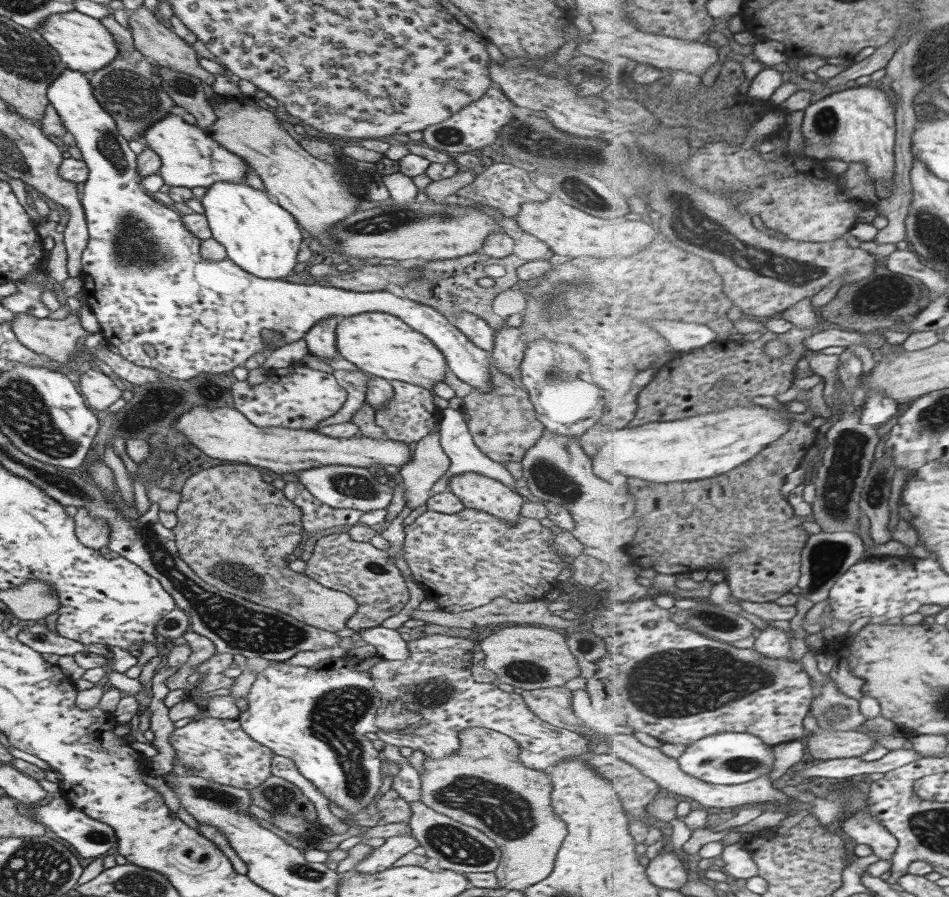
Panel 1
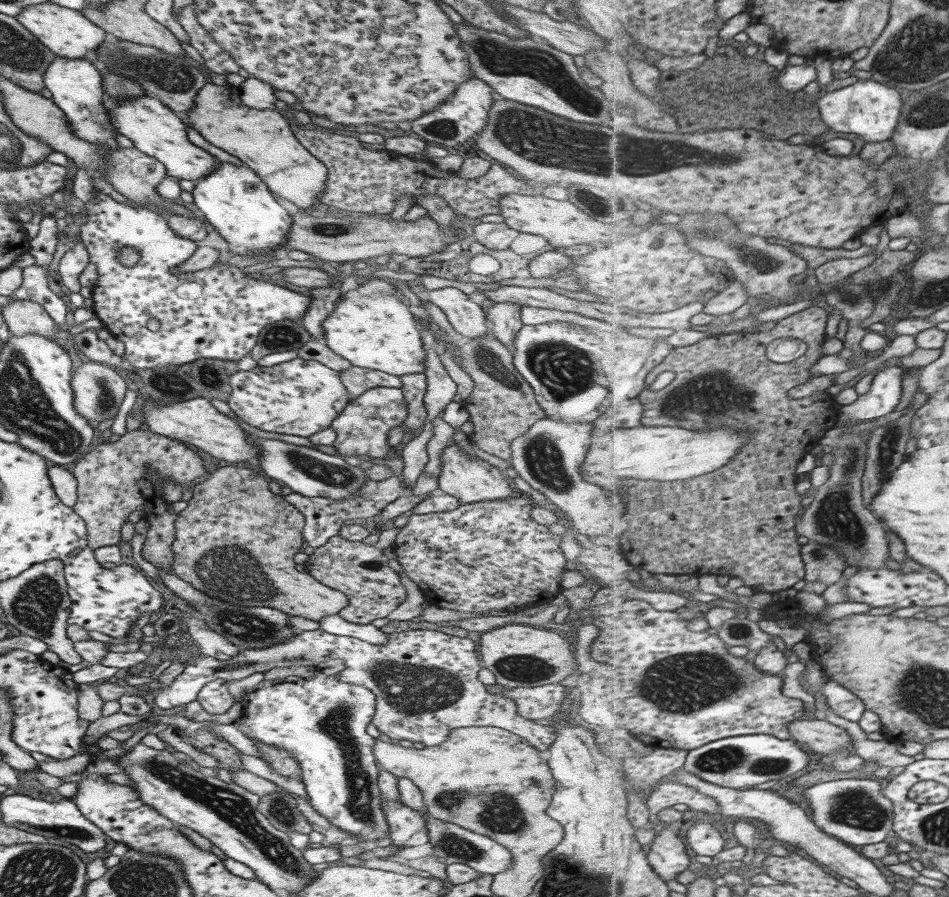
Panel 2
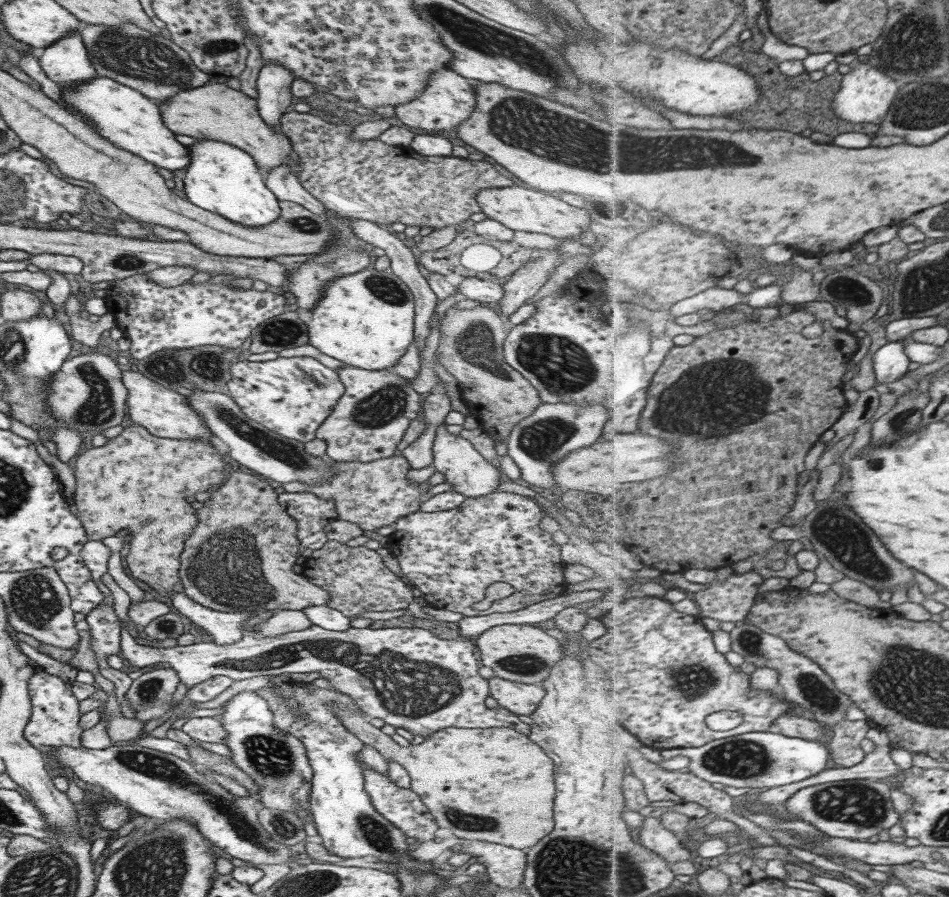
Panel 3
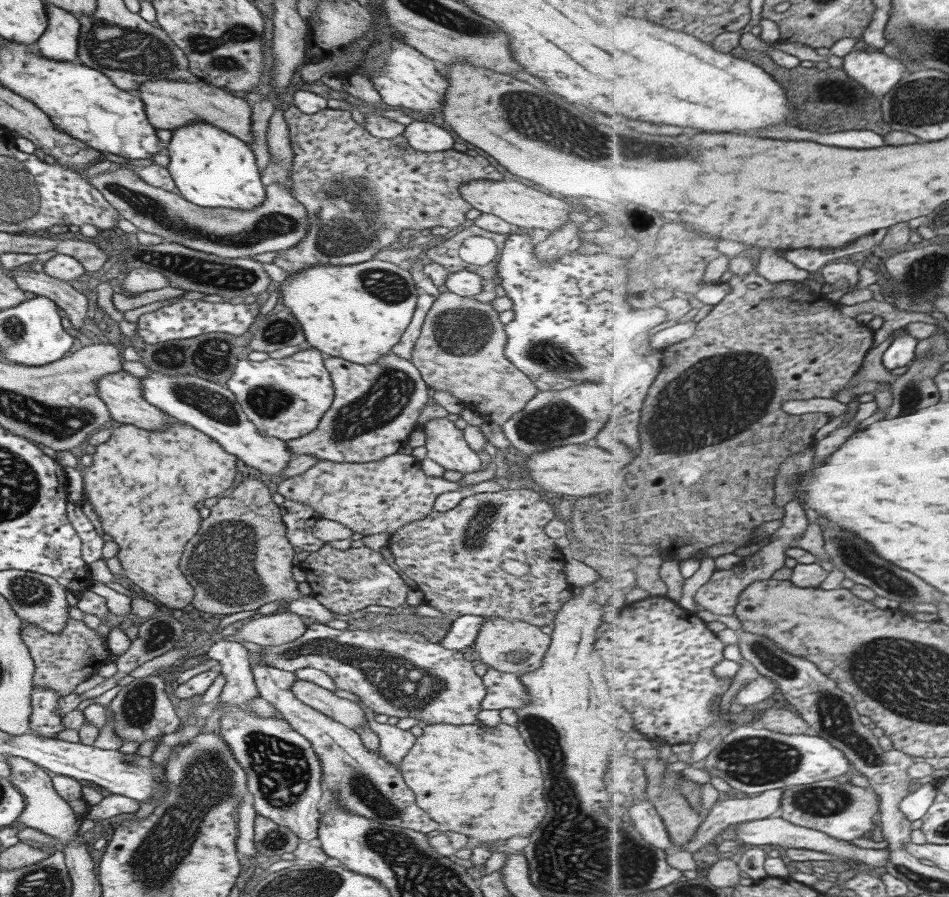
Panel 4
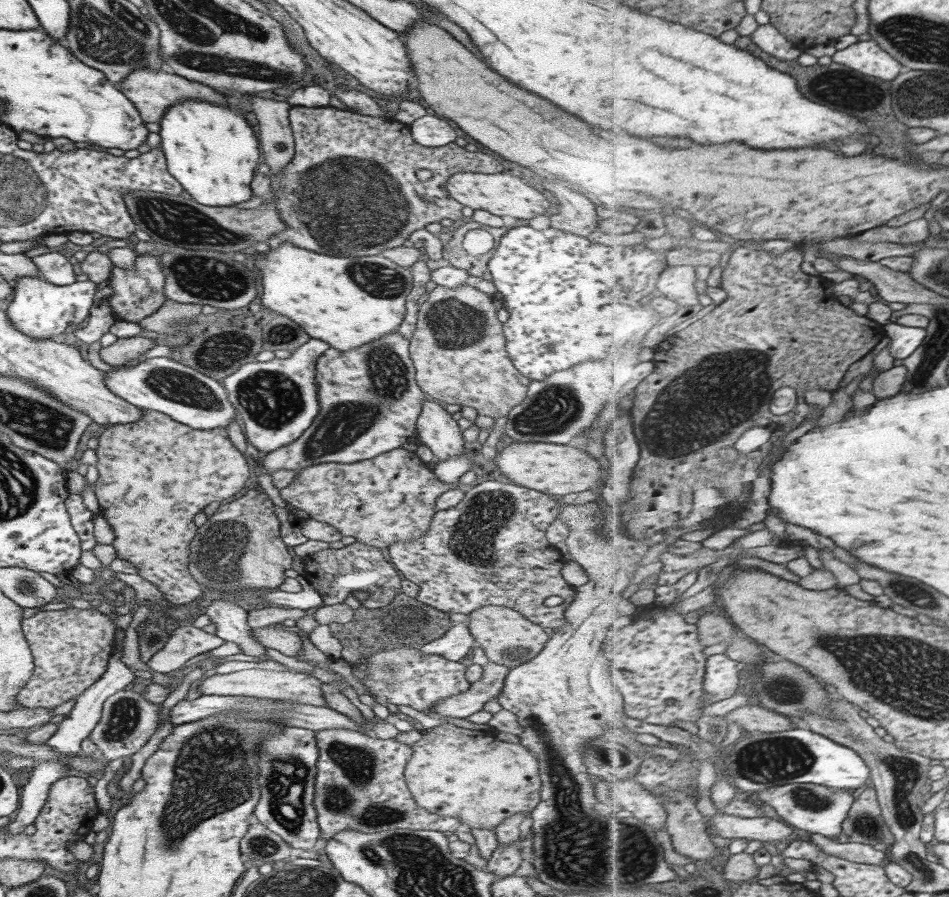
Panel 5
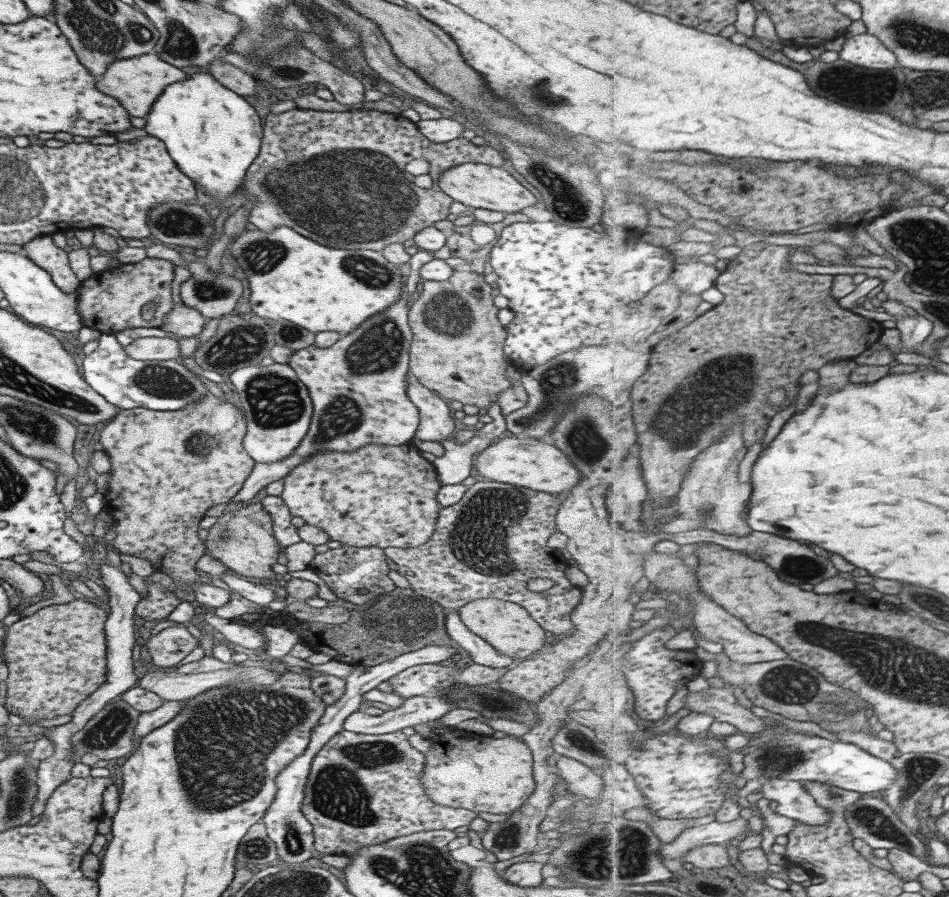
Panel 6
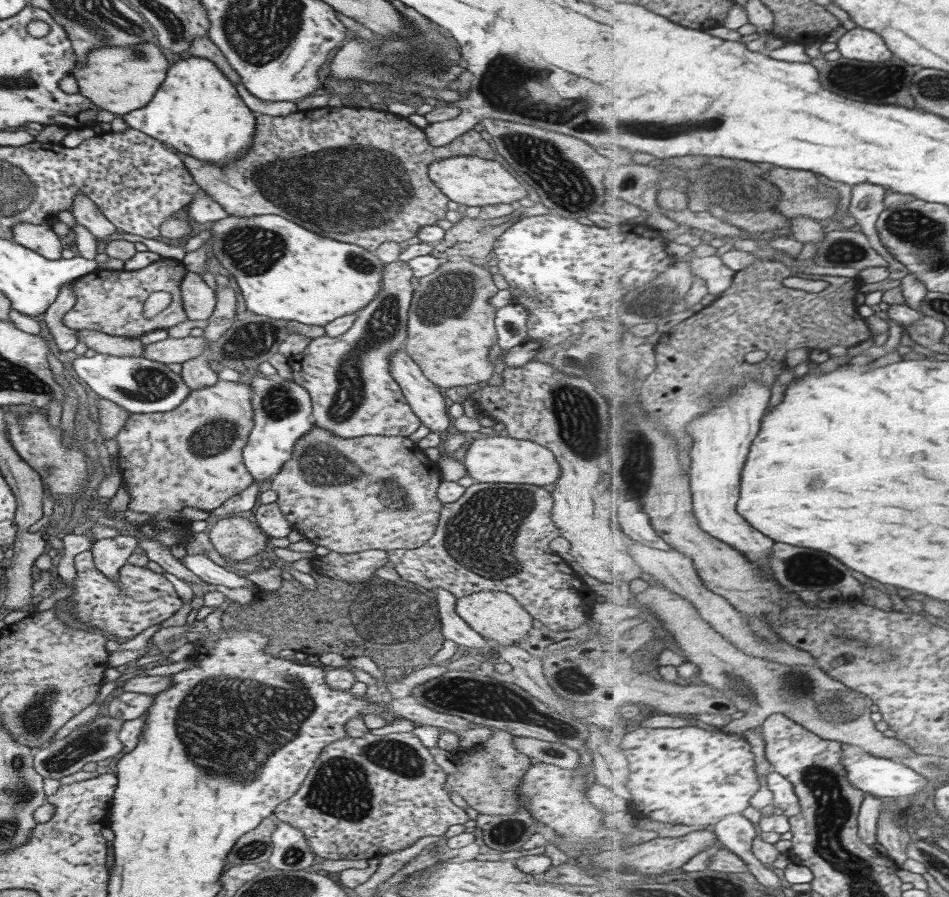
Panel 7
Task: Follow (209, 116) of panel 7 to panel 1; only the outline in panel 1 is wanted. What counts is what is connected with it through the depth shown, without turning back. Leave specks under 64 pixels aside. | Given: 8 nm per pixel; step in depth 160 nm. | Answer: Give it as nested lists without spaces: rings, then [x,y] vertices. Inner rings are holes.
[[[215,182],[206,188],[200,203],[211,238],[224,247],[226,258],[241,270],[266,279],[293,274],[292,268],[297,263],[295,255],[302,239],[299,224],[265,190],[244,183]]]

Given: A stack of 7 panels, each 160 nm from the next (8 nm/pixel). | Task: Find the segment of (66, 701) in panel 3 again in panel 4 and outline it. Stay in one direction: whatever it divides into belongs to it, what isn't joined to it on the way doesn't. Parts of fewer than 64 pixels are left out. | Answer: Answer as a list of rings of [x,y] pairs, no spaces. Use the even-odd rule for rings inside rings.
[[[38,686],[30,694],[31,716],[29,718],[29,731],[31,734],[43,738],[54,738],[55,733],[65,729],[61,725],[61,715],[57,713],[56,702],[61,697],[54,690]]]

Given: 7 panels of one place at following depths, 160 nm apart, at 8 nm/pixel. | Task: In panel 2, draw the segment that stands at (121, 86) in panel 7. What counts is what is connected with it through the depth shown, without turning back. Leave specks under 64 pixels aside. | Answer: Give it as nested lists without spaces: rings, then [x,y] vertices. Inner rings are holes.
[[[205,83],[195,94],[193,103],[195,103],[193,110],[189,110],[183,117],[185,126],[193,127],[193,130],[197,131],[209,144],[239,159],[242,165],[261,179],[261,182],[271,192],[274,192],[279,198],[292,202],[299,210],[309,210],[315,201],[318,202],[318,196],[325,185],[325,178],[327,178],[325,166],[312,154],[309,154],[309,151],[303,149],[293,137],[288,115],[280,115],[275,108],[272,110],[248,108],[240,102],[238,91],[226,85],[219,86],[213,83]]]

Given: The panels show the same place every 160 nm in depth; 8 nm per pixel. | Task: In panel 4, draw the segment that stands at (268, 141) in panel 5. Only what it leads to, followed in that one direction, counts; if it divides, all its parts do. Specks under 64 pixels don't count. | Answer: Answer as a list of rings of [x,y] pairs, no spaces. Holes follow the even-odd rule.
[[[115,164],[117,169],[113,173],[102,173],[97,177],[87,179],[87,184],[93,185],[103,198],[120,214],[125,220],[129,220],[138,231],[161,237],[163,243],[176,243],[186,248],[220,256],[221,258],[252,258],[255,254],[265,252],[276,252],[287,250],[291,246],[297,246],[301,238],[307,234],[308,222],[306,212],[292,195],[286,191],[281,184],[264,186],[264,201],[260,205],[249,210],[241,209],[206,209],[202,206],[191,204],[181,195],[151,186],[133,175],[133,166],[127,164]]]

